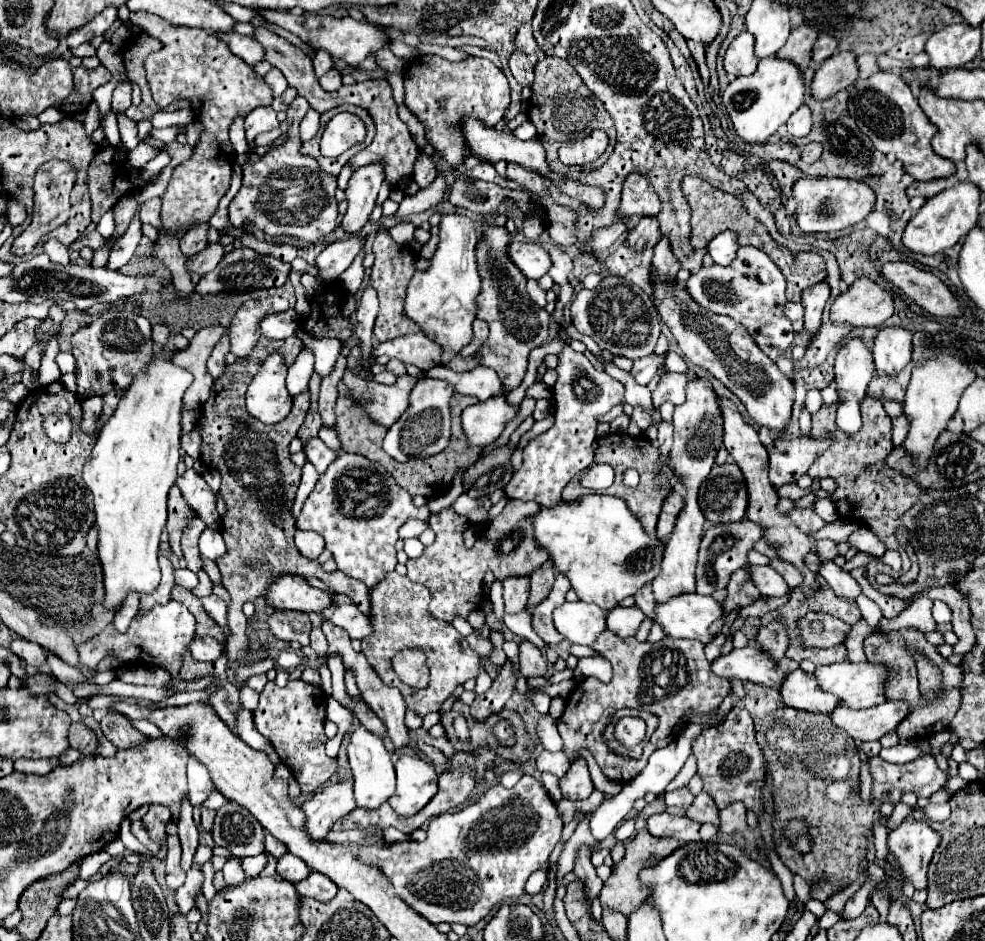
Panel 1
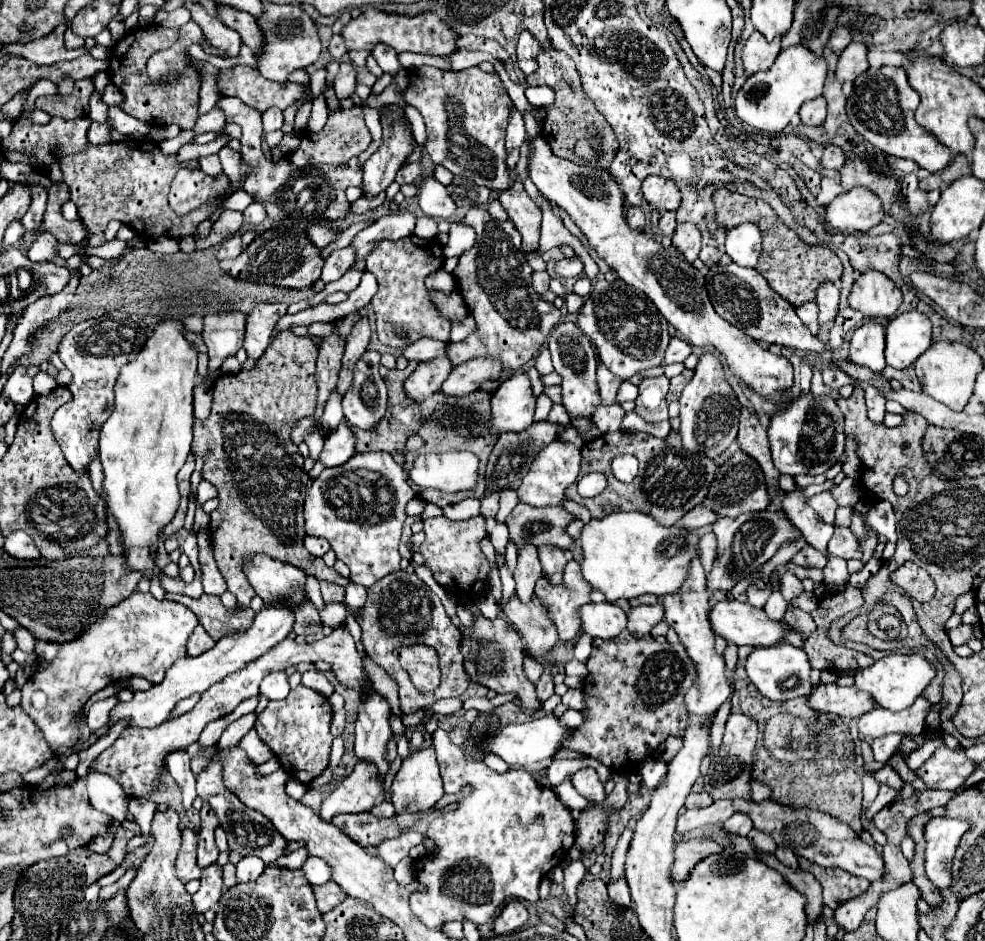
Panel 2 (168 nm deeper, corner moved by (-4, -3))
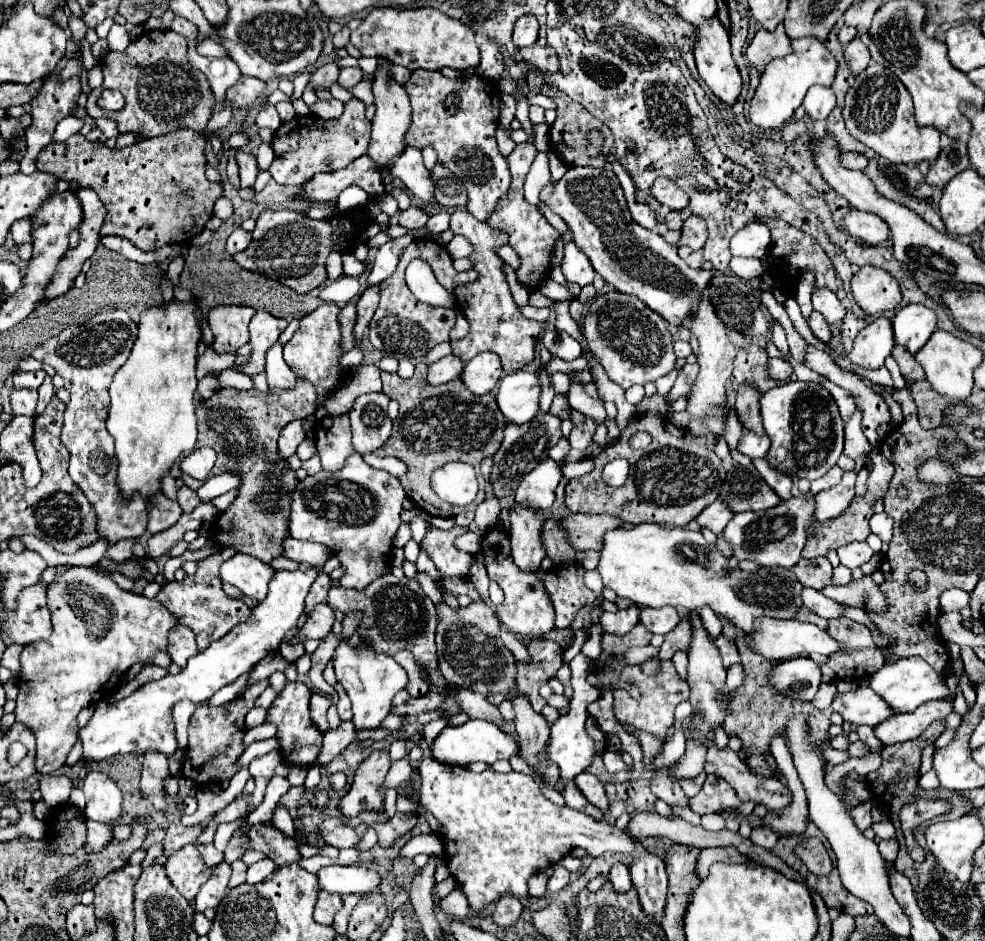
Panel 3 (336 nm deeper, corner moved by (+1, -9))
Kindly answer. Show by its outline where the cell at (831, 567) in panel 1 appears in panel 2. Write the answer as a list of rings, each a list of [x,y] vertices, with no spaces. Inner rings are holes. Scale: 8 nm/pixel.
[[[795,487],[795,491],[787,493],[787,501],[783,501],[783,509],[791,511],[791,523],[805,535],[807,543],[811,547],[815,547],[817,551],[821,551],[827,559],[827,541],[831,539],[831,533],[835,531],[831,525],[823,523],[817,519],[815,511],[807,509],[805,505],[805,497],[799,493],[799,487]]]

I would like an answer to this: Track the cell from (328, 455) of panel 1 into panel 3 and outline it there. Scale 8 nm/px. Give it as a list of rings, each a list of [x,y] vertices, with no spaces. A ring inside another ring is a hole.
[[[326,415],[324,419],[320,419],[316,425],[314,439],[322,461],[322,469],[326,471],[340,471],[346,459],[354,453],[348,415]]]

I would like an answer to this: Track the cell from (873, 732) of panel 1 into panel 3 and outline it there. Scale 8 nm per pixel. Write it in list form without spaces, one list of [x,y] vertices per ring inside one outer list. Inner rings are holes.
[[[932,701],[918,707],[918,711],[892,715],[884,723],[880,723],[880,727],[874,727],[874,731],[884,745],[896,745],[918,739],[932,721],[944,719],[950,713],[952,713],[952,701]]]

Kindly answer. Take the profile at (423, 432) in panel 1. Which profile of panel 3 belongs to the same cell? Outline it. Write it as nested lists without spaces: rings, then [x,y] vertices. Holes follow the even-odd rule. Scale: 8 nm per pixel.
[[[490,351],[480,353],[472,361],[468,361],[464,367],[464,373],[462,373],[462,381],[476,395],[490,393],[494,389],[494,385],[500,381],[500,377],[502,377],[502,363],[500,363],[498,355],[490,353]]]

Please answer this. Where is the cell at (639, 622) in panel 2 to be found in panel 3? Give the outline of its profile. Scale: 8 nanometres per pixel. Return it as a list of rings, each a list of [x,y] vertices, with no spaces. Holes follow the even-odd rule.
[[[644,607],[640,613],[640,623],[646,625],[650,633],[666,635],[678,625],[678,621],[680,621],[680,615],[674,607],[660,607],[660,609]]]

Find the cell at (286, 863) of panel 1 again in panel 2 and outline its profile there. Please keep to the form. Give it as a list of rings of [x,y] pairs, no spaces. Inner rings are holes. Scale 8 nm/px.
[[[309,857],[303,867],[301,867],[305,879],[311,883],[311,885],[323,885],[331,879],[331,869],[327,867],[327,863],[319,857]]]

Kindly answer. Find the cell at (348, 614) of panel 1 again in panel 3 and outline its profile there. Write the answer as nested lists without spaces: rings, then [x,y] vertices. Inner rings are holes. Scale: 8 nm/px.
[[[320,603],[312,609],[310,619],[302,625],[302,629],[298,631],[298,635],[294,637],[292,643],[302,643],[306,639],[322,639],[328,635],[328,631],[332,629],[336,617],[332,613],[332,609],[326,603]]]

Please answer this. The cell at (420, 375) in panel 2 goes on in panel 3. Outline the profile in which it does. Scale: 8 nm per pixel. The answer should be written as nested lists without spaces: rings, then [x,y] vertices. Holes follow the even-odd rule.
[[[456,355],[442,357],[438,363],[432,363],[428,369],[428,381],[432,385],[442,385],[446,381],[452,381],[460,377],[464,371],[464,361],[458,359]]]

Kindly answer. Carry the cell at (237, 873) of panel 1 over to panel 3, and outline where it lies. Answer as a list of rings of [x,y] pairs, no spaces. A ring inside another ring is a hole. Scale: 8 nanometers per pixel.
[[[264,859],[264,861],[258,861],[258,863],[250,865],[250,869],[248,869],[248,883],[254,885],[254,883],[264,881],[268,875],[274,873],[274,869],[276,869],[276,865],[274,865],[272,859]]]

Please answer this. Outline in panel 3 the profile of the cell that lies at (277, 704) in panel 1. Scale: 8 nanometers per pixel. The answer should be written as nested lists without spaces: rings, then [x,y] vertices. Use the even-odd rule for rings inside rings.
[[[288,681],[284,685],[284,689],[278,693],[278,697],[272,703],[272,707],[268,709],[268,723],[278,725],[278,737],[280,737],[280,743],[282,743],[284,763],[308,767],[308,765],[314,763],[314,759],[320,753],[322,737],[324,735],[322,735],[322,731],[310,719],[310,711],[308,711],[310,695],[312,695],[312,691],[304,683],[300,683],[300,681],[292,681],[290,683]]]

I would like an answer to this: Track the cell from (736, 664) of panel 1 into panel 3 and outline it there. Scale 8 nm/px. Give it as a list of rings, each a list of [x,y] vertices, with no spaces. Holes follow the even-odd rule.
[[[796,657],[786,663],[778,663],[772,669],[770,683],[792,699],[812,701],[822,683],[820,665],[810,657]]]

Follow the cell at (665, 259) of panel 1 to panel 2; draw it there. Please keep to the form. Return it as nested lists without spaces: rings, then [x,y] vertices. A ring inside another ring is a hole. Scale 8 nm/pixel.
[[[687,223],[677,225],[675,235],[673,235],[673,247],[681,253],[681,257],[685,261],[689,261],[689,263],[695,261],[699,255],[699,249],[701,249],[699,229],[695,229],[695,225],[687,225]]]

